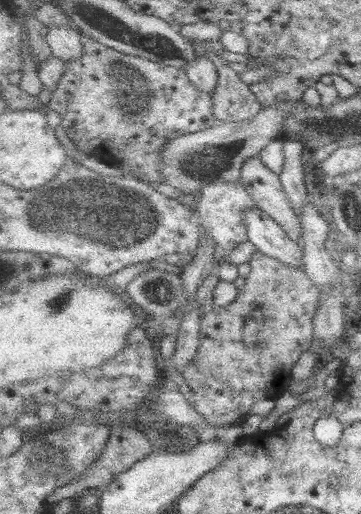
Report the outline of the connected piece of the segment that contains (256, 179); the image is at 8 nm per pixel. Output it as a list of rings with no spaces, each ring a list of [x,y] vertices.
[[[260,155],[252,156],[243,165],[241,184],[255,199],[257,207],[277,221],[289,234],[289,238],[303,246],[299,242],[301,241],[301,223],[289,204],[280,175],[273,172],[263,162]]]

